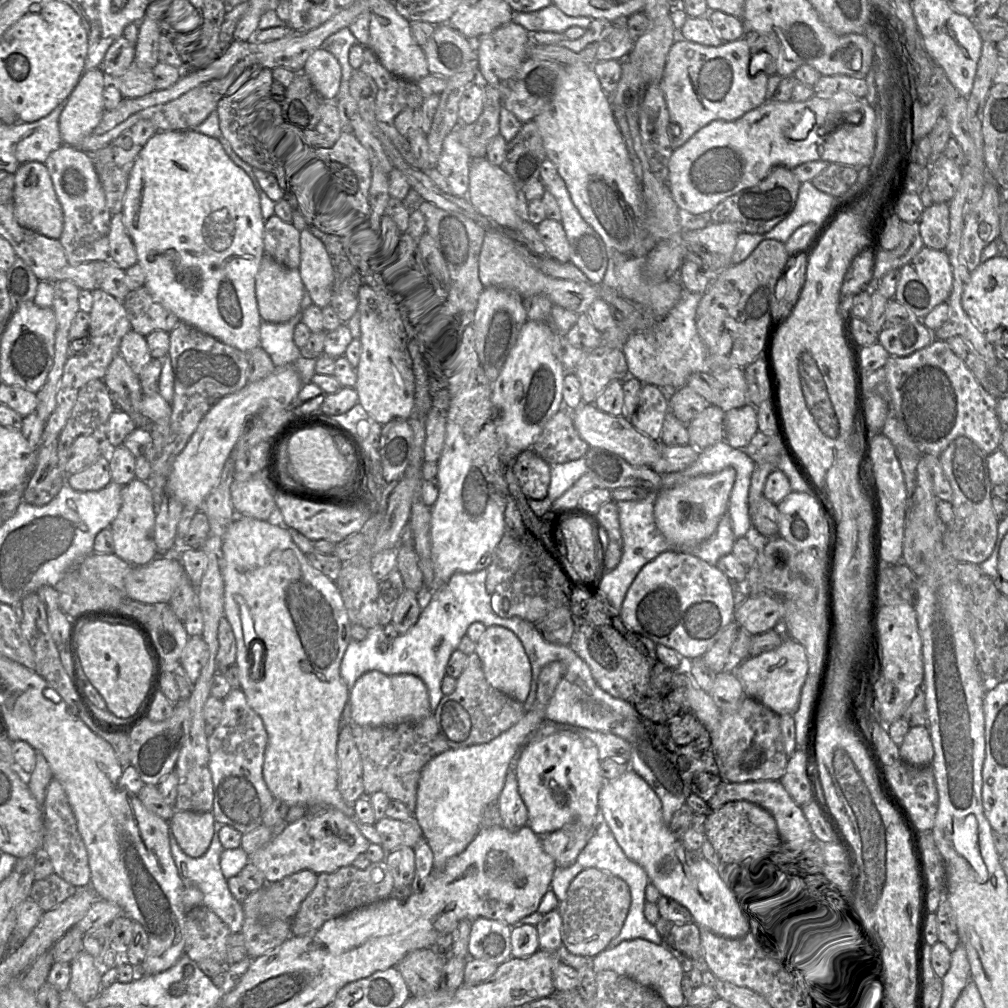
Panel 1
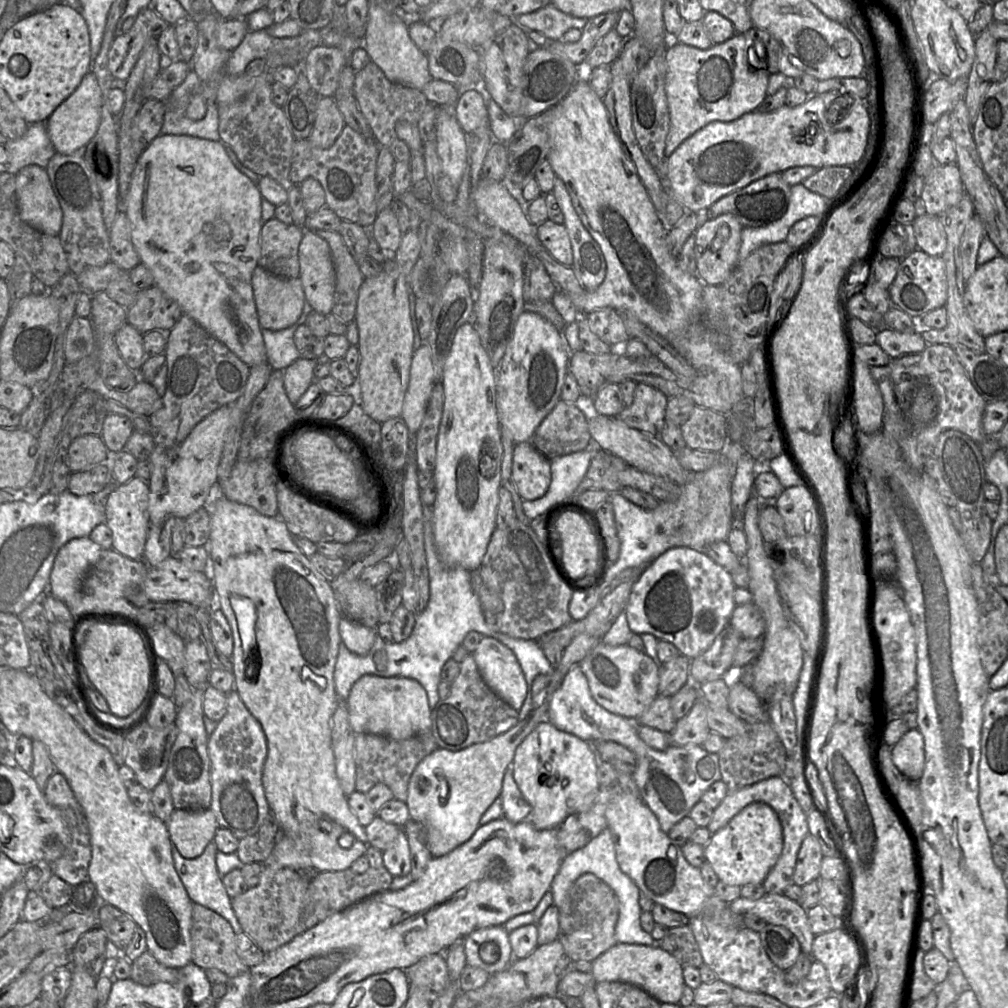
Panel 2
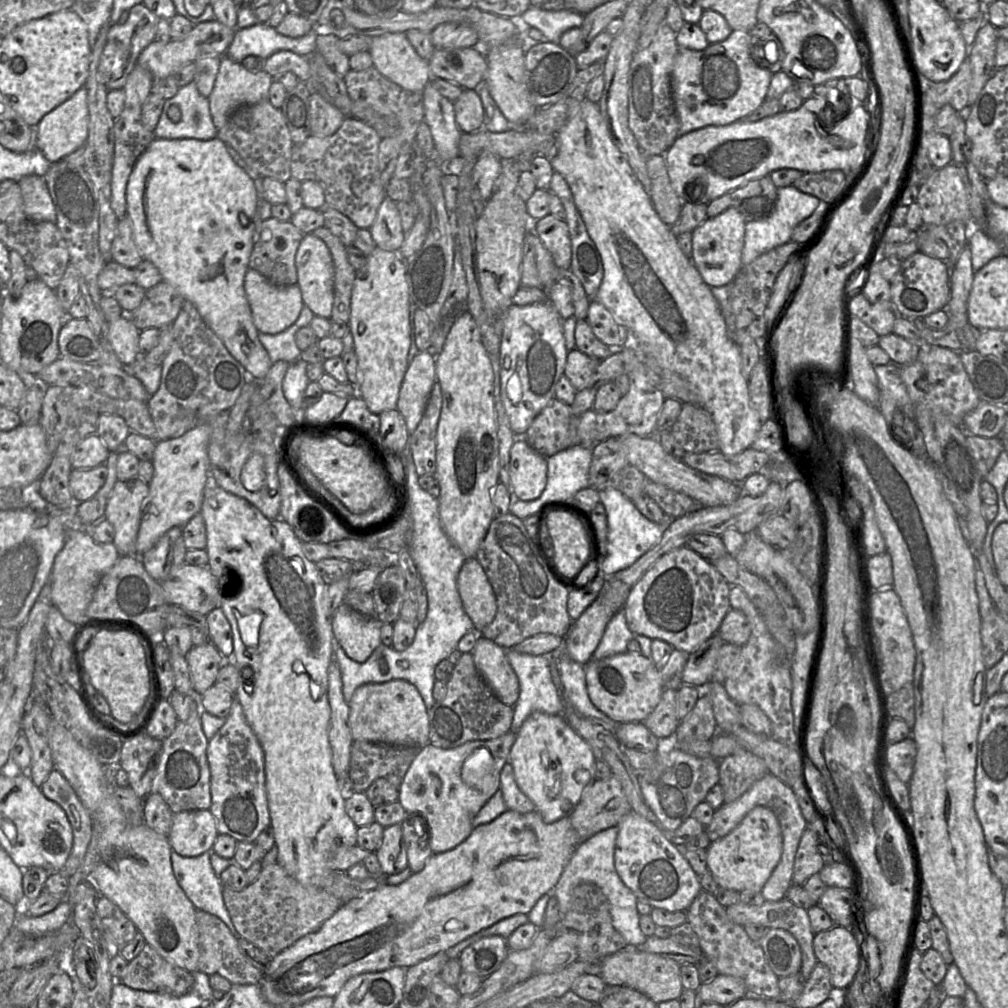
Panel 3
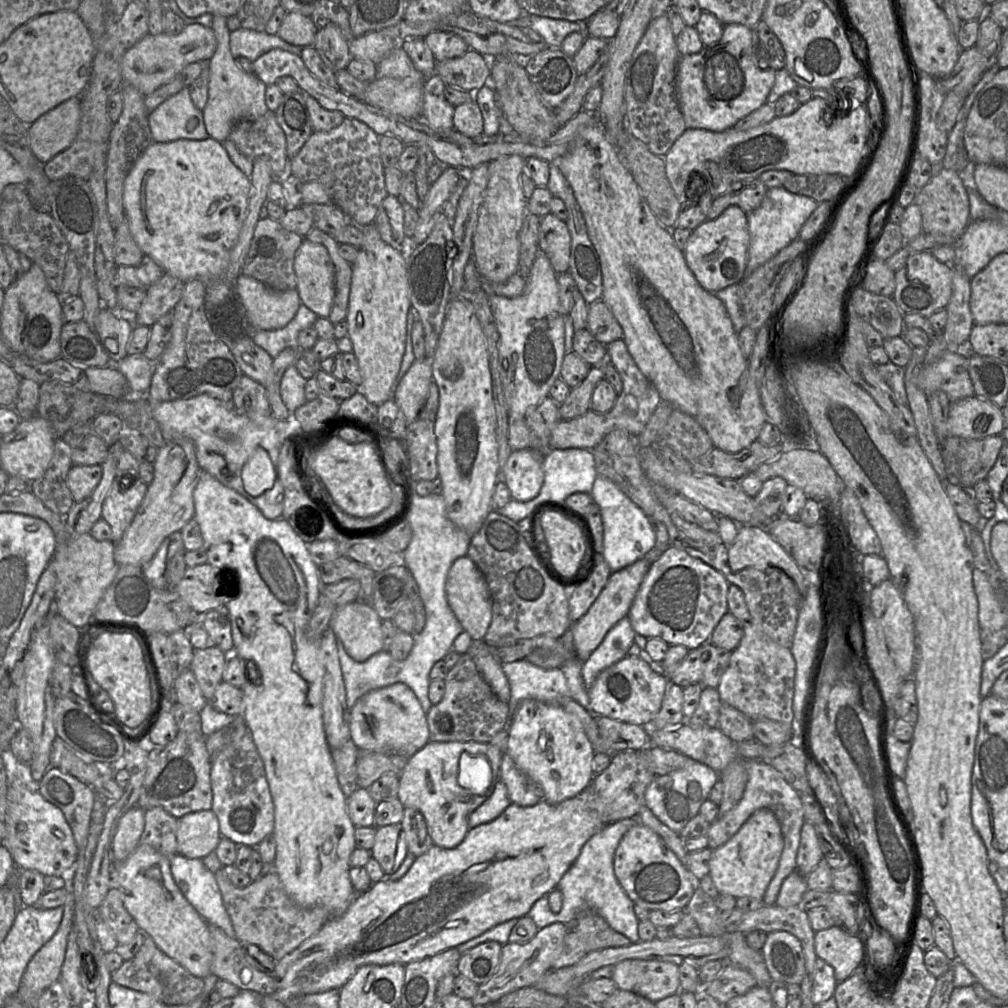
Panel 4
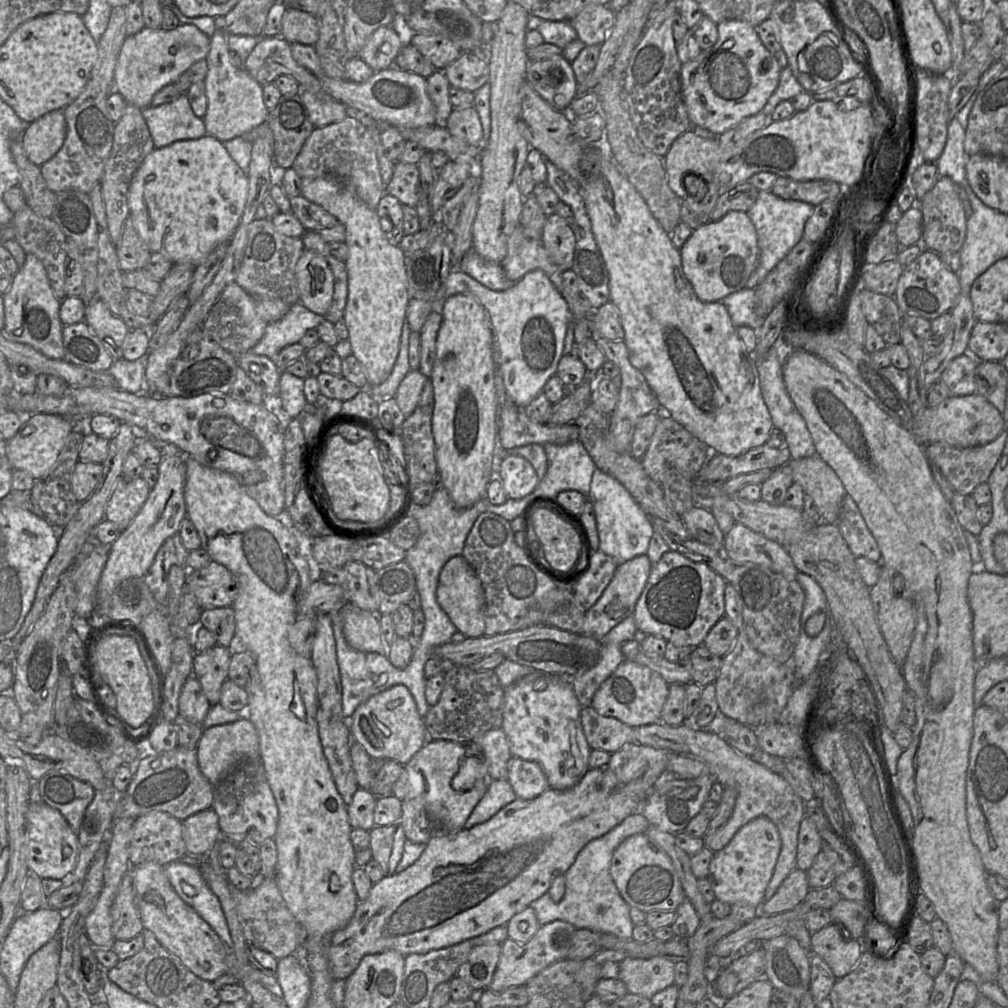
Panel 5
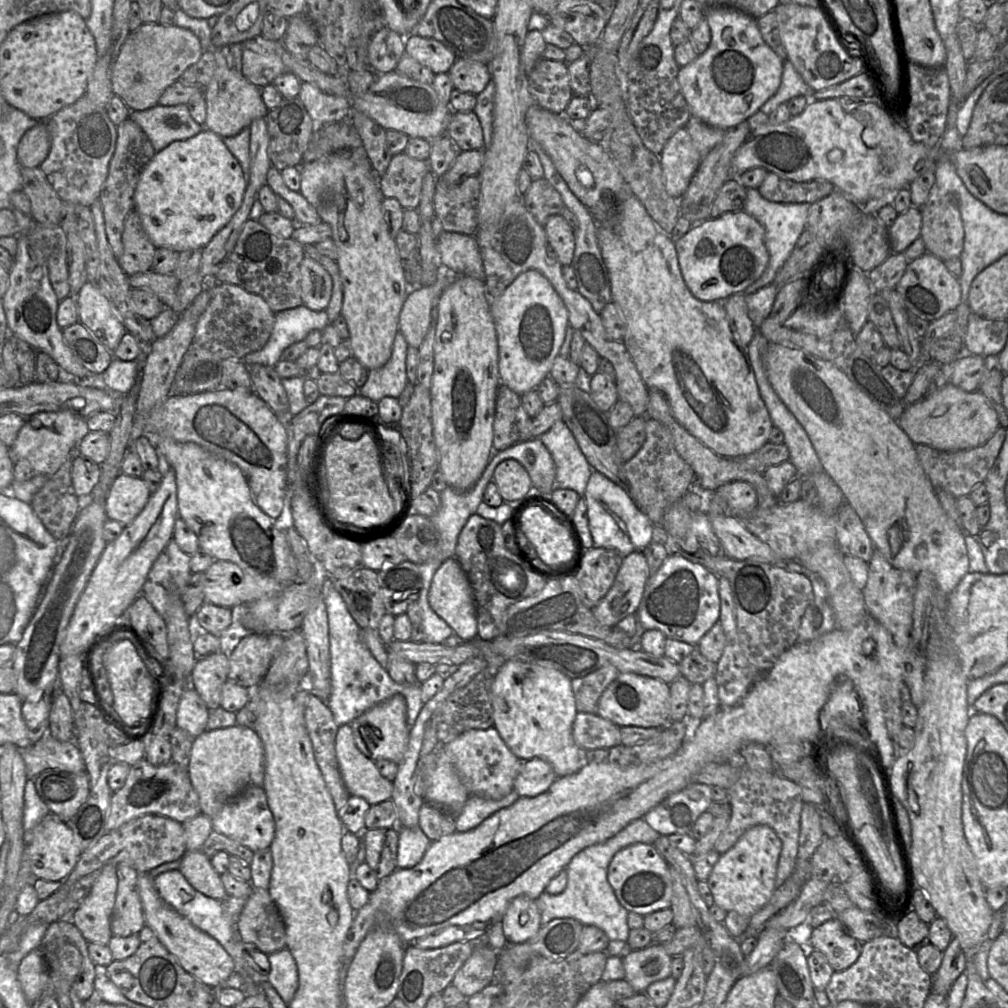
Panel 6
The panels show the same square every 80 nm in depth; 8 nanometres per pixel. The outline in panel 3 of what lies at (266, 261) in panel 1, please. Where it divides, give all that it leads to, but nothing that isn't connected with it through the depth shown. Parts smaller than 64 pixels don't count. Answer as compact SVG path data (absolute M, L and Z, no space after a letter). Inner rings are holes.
M248 269L244 289L257 330L278 334L298 319L303 308L299 285L276 286L253 269Z

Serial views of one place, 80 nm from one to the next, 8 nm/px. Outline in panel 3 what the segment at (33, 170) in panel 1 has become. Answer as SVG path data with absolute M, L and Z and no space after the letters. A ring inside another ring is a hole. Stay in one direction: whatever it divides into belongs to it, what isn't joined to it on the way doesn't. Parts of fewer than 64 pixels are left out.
M26 175L18 181L18 184L26 215L35 221L56 223L56 208L45 178L39 175Z

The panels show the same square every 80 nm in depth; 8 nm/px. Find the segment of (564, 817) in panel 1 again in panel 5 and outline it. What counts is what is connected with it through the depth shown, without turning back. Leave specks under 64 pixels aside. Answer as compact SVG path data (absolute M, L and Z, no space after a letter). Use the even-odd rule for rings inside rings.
M534 671L513 685L504 688L503 723L509 749L513 757L538 763L544 770L549 789L567 790L577 785L590 769L589 757L592 748L587 742L581 724L579 704L571 682L557 675Z

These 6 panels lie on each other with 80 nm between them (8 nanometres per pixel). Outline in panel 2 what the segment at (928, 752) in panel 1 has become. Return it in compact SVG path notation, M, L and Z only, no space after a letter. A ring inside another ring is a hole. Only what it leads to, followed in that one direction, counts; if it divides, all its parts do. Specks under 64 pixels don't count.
M910 729L894 746L892 746L892 761L901 774L918 782L925 768L925 742L922 733Z

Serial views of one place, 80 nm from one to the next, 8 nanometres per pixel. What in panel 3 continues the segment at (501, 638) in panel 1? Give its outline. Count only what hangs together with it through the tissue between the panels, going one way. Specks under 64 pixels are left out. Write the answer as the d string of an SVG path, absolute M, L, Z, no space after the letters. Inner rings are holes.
M479 636L471 652L474 664L493 693L514 707L519 698L519 681L507 658L507 649Z

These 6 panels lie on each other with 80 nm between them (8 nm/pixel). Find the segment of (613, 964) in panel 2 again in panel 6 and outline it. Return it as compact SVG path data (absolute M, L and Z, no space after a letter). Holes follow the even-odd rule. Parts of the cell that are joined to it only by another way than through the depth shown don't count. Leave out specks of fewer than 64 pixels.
M656 941L643 949L624 951L621 958L625 980L636 993L645 993L651 983L671 976L672 956Z

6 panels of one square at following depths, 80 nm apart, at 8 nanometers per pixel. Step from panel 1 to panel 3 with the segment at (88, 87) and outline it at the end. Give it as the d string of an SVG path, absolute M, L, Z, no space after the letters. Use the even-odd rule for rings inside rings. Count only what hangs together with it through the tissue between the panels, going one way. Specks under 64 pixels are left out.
M83 86L41 119L35 128L35 147L48 161L55 163L83 147L88 139L88 132L87 90Z

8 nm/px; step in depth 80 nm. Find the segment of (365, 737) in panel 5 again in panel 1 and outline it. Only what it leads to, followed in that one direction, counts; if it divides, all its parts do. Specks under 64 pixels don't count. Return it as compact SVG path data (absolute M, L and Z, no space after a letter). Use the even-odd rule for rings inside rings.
M368 671L360 676L350 691L350 722L364 727L395 726L422 720L432 714L424 682L411 674L386 675Z

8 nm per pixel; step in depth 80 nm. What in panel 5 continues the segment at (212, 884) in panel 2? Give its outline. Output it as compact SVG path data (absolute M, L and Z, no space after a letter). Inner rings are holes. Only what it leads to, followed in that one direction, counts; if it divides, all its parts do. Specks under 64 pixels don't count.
M170 862L165 874L178 896L211 927L228 949L233 941L218 897L205 882L197 864Z

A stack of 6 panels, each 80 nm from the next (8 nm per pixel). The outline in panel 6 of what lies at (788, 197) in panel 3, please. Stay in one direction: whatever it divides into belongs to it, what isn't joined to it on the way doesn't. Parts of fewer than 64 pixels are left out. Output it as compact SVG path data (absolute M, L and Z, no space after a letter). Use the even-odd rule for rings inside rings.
M747 188L742 210L753 216L765 230L765 246L769 253L768 265L755 282L743 293L751 294L762 287L772 284L777 272L790 256L794 246L807 226L811 203L778 203L766 200L756 188Z

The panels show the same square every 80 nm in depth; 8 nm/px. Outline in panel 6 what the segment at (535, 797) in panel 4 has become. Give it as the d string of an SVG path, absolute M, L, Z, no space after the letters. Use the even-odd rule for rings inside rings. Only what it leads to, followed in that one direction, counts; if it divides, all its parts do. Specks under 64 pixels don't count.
M534 758L522 762L513 790L521 797L535 797L547 791L557 778L546 760Z

